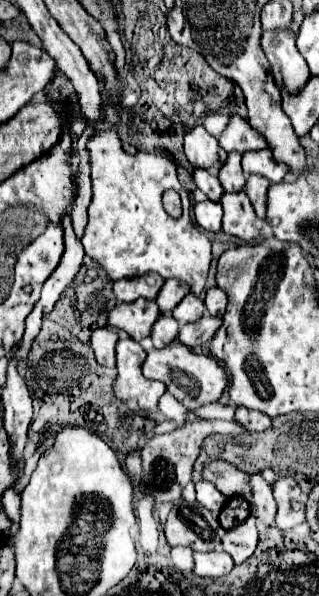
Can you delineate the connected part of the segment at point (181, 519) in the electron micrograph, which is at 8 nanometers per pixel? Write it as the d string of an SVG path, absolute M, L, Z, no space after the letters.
M184 499L172 505L162 531L170 547L186 545L192 551L218 551L224 535L218 519L206 507Z

